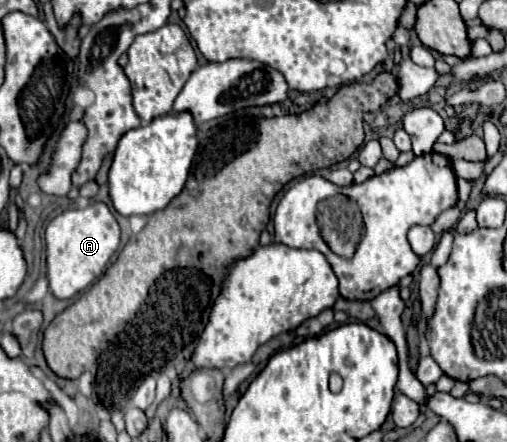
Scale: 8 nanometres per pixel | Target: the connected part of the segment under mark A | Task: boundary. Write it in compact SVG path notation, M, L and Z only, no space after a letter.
M101 201L91 203L85 209L67 209L57 215L45 231L47 245L47 277L49 289L57 299L71 299L75 293L89 287L99 275L103 275L107 261L119 247L119 225L109 207Z

